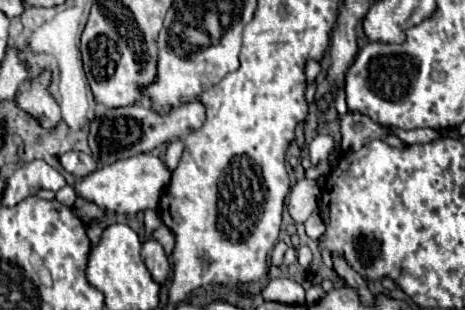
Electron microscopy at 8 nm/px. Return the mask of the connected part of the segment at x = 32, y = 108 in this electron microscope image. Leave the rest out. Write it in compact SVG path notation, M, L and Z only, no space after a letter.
M43 72L41 76L37 76L31 82L31 90L25 94L17 96L19 106L37 116L37 120L45 126L45 128L53 128L59 120L61 120L61 112L57 102L51 98L51 94L47 92L47 84L51 80L51 72Z

